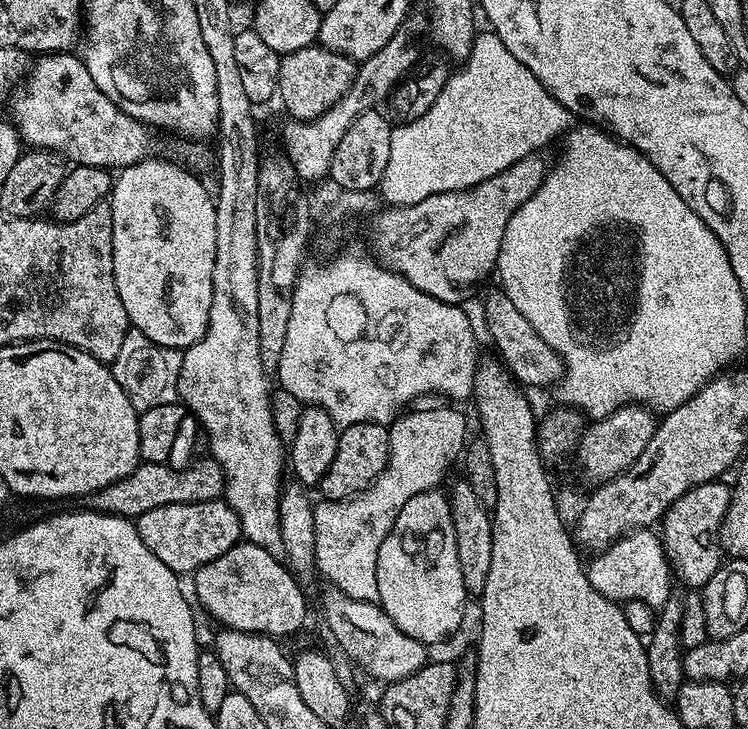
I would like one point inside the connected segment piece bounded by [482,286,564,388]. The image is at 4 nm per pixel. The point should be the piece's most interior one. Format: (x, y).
(529, 359)

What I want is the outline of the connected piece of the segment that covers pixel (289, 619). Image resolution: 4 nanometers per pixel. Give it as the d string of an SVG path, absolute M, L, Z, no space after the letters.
M241 542L226 554L206 562L191 577L200 604L217 620L217 625L239 632L258 632L261 636L281 638L296 632L308 616L304 592L289 565L262 546Z

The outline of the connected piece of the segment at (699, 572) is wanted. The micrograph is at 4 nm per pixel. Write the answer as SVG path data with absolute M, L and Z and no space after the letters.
M711 480L709 484L699 484L682 494L682 498L670 505L662 517L662 543L669 565L674 569L675 579L689 584L689 589L703 589L704 584L710 582L720 569L720 527L726 518L731 497L732 489L727 483L724 485L720 480Z

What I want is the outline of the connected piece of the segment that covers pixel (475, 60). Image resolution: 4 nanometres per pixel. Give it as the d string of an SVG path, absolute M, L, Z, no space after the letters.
M491 30L477 31L476 39L472 42L470 54L459 65L460 68L451 73L434 106L422 114L422 118L414 118L408 123L408 156L404 156L404 164L408 168L428 168L428 172L440 172L440 168L448 168L448 191L457 192L463 188L472 188L476 184L481 184L489 180L494 174L514 166L522 158L539 153L540 148L544 148L559 132L564 132L568 128L568 123L574 120L571 112L562 106L502 46L502 38L498 38Z

